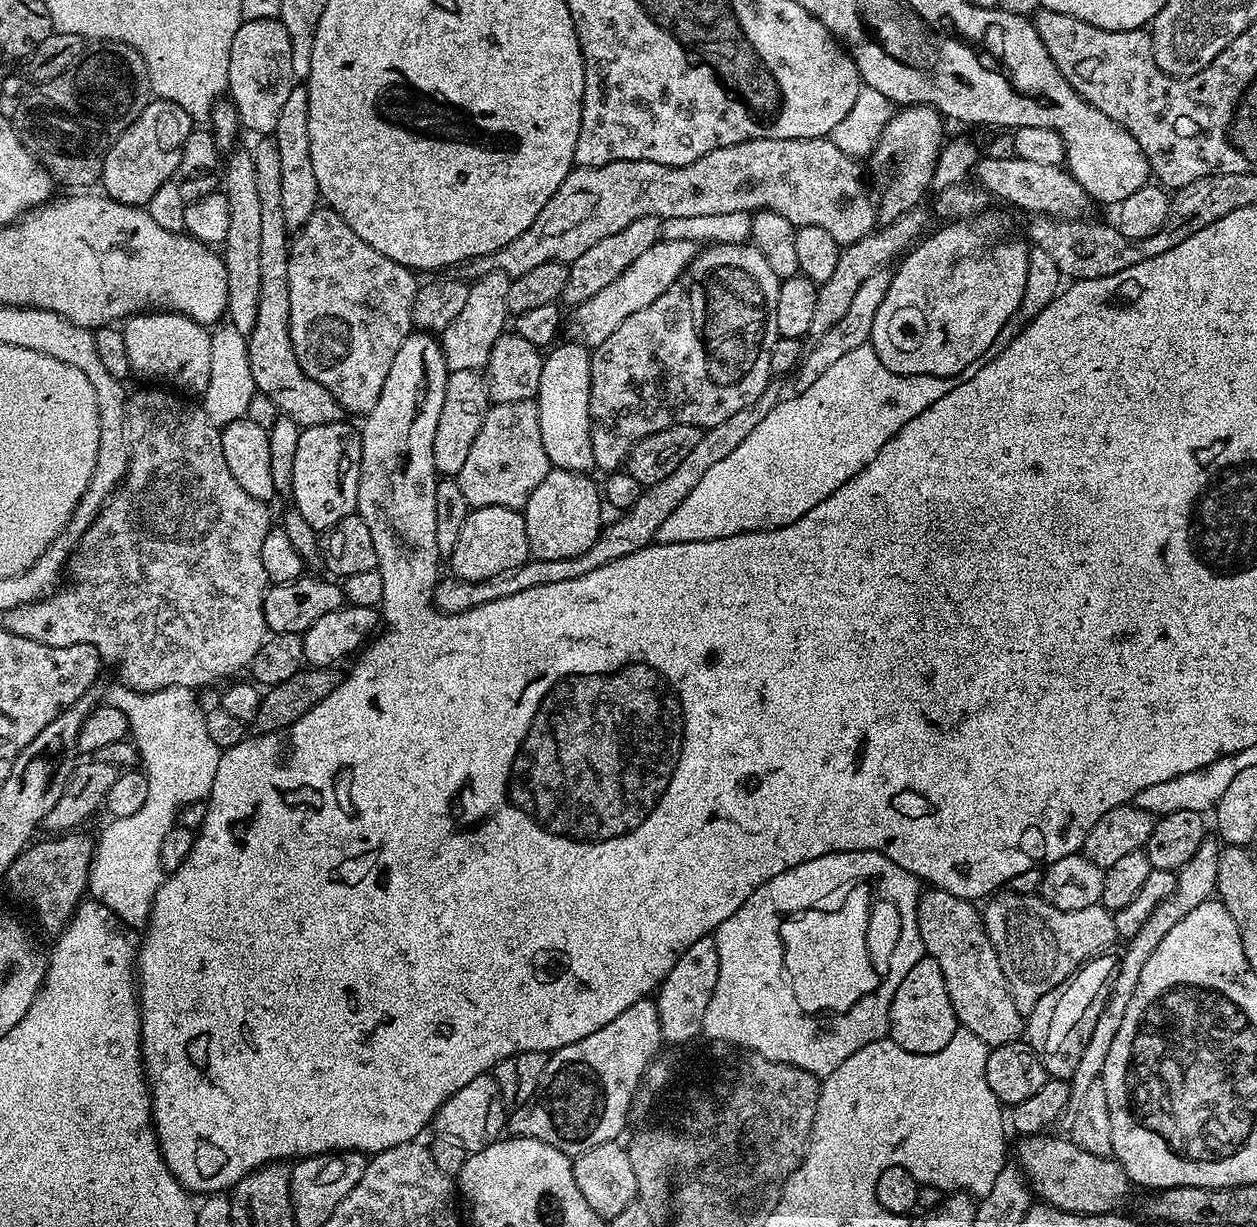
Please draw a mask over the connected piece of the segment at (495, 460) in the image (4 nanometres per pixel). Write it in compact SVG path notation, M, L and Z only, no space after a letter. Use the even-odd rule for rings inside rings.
M530 399L493 403L489 407L478 438L474 438L474 446L470 446L470 455L454 479L469 509L506 506L520 510L534 486L538 486L549 471L546 450L542 447L542 426L538 426L538 406L535 399Z

